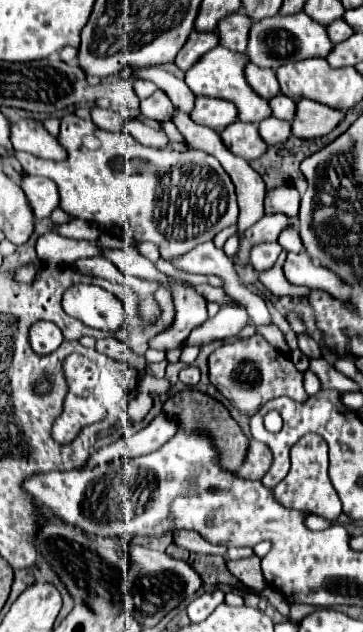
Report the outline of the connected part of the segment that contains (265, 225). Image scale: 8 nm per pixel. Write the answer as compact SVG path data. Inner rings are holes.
M286 214L262 216L250 230L244 232L244 238L240 238L240 252L236 254L234 260L246 264L248 262L248 252L256 242L278 240L278 236L284 228L298 228L298 218L296 216L286 216Z

